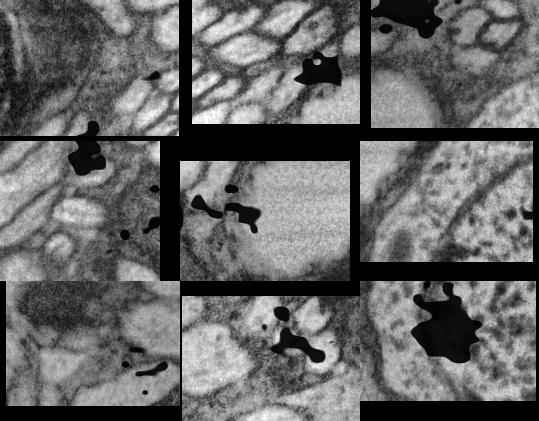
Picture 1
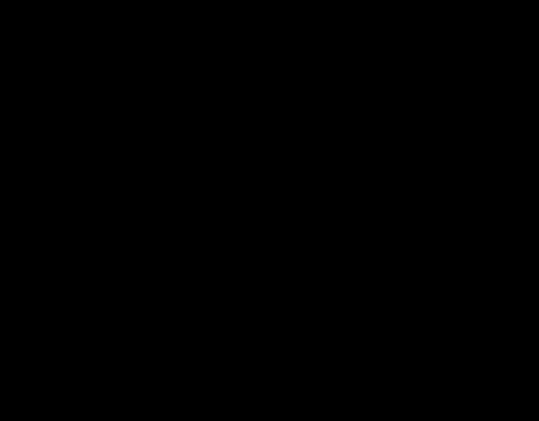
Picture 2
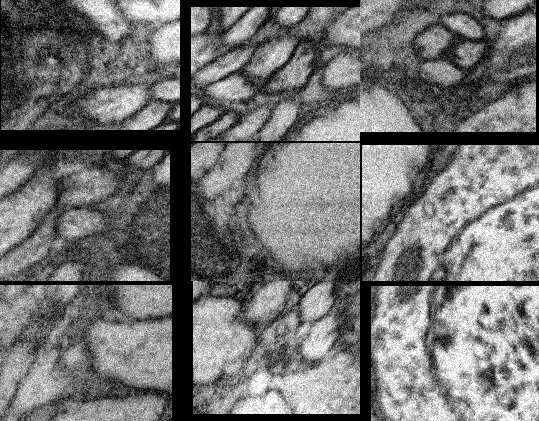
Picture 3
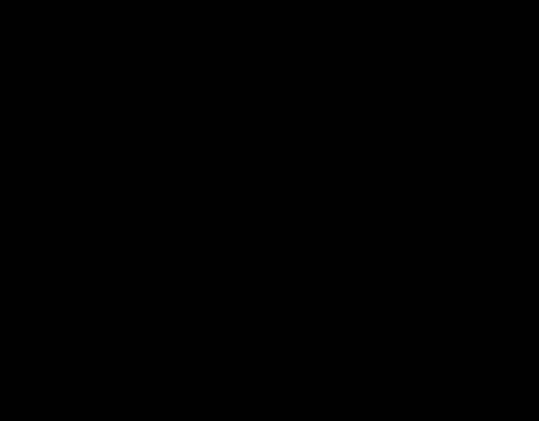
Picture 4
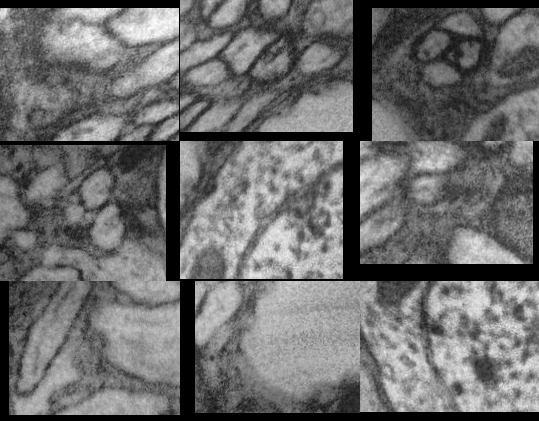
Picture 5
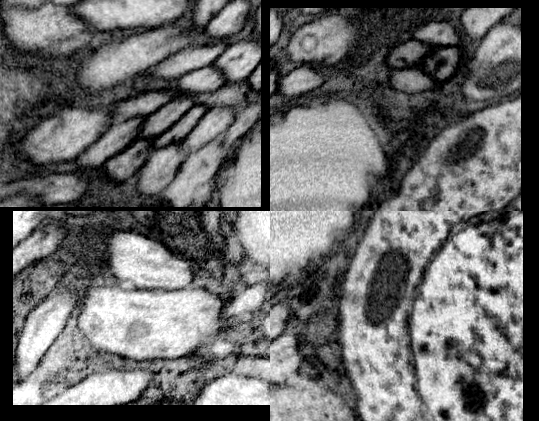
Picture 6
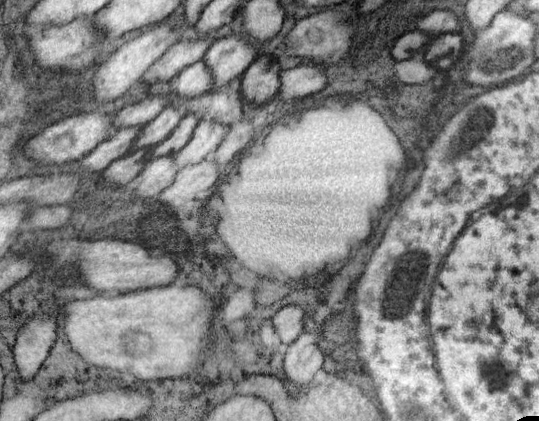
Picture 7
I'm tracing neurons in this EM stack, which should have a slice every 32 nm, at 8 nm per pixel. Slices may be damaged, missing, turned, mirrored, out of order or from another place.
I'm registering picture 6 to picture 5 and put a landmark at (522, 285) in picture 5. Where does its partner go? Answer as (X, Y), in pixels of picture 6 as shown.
(504, 300)

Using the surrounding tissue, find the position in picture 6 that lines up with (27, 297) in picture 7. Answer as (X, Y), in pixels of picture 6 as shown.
(46, 279)

